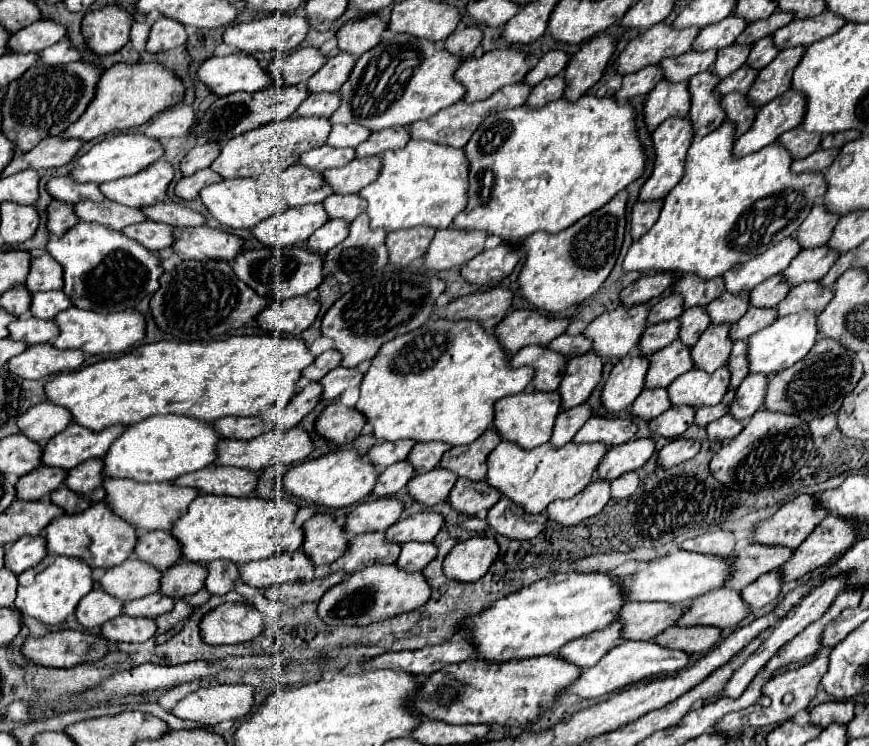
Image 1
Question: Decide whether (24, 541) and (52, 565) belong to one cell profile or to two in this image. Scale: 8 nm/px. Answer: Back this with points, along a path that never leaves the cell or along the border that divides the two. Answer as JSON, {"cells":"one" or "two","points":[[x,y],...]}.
{"cells":"two","points":[[18,577],[25,570],[33,568],[33,566],[42,562],[43,558],[48,556],[48,554]]}

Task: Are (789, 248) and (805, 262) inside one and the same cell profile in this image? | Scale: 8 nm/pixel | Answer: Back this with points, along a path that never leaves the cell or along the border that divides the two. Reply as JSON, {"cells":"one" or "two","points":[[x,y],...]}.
{"cells":"two","points":[[782,273],[783,270],[786,270],[789,267],[789,264],[791,264],[791,262],[799,255],[799,252],[801,252],[802,249]]}

